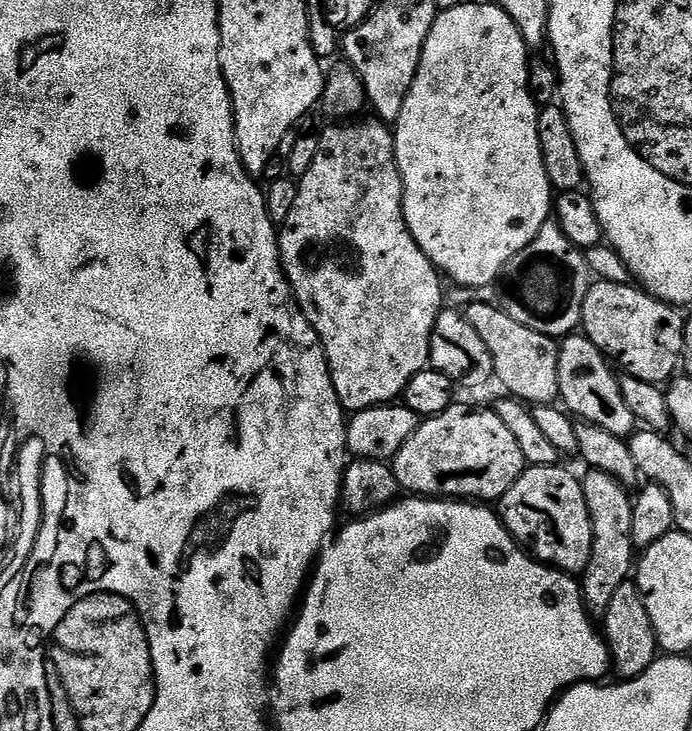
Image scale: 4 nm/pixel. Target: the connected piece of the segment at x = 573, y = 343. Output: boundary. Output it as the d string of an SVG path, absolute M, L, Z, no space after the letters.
M583 334L563 337L559 346L558 382L563 407L585 424L596 424L615 436L631 437L637 431L638 421L630 406L626 406L626 398L620 392L620 376L612 373L614 368L608 357L603 356L598 346Z

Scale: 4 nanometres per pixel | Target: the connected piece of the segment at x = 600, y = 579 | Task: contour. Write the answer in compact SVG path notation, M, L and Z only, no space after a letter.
M589 471L587 475L583 477L582 483L592 523L592 557L588 569L582 573L582 591L589 613L600 618L610 606L618 586L629 583L634 572L634 549L630 534L634 500L631 495L628 497L629 489L619 484L610 474Z

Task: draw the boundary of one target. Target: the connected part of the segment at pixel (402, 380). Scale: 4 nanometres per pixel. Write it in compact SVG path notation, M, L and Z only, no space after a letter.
M371 118L365 124L348 122L343 126L332 126L318 136L319 148L313 164L298 180L298 198L294 198L294 206L290 209L290 218L279 229L280 263L284 265L284 275L292 285L292 294L296 303L304 310L305 318L314 326L320 335L324 353L328 359L328 369L334 382L334 390L338 394L340 404L349 413L355 414L367 408L376 408L380 404L391 404L399 401L404 395L410 381L429 367L432 354L432 331L436 319L441 314L444 292L440 289L441 273L426 258L426 254L414 242L410 230L404 221L404 183L402 174L396 165L396 138L393 129L379 119Z

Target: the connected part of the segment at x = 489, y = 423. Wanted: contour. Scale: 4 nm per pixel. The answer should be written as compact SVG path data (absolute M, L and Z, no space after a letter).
M453 402L442 414L421 419L418 430L390 463L405 493L469 502L499 502L526 467L514 434L491 407L467 408L460 402Z

